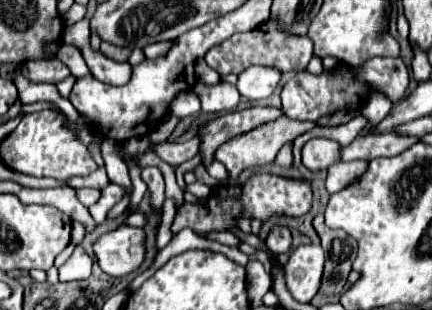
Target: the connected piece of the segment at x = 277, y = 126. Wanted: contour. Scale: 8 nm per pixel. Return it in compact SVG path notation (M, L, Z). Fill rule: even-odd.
M283 116L283 118L275 120L275 122L263 124L261 128L255 128L255 130L251 130L251 132L247 132L247 134L235 136L233 140L225 142L225 144L219 146L219 150L215 152L215 158L217 158L219 162L223 162L225 168L229 170L229 180L231 180L231 184L237 184L237 178L241 176L241 172L245 172L245 170L259 170L259 168L263 168L265 164L273 162L275 154L279 152L279 148L281 148L285 142L289 142L289 140L297 138L299 134L305 134L305 132L309 132L309 130L313 130L313 128L317 128L315 122L295 122L295 120L287 118L287 116Z

